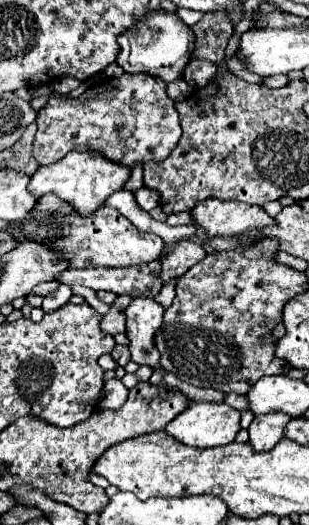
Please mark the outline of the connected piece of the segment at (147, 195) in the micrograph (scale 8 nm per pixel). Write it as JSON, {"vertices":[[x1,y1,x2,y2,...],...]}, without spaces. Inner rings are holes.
{"vertices":[[142,187,142,189,136,191,136,201,138,201,138,205,140,205,144,211,150,211,150,209,158,207,158,199,160,199,158,191,150,191,148,187]]}

